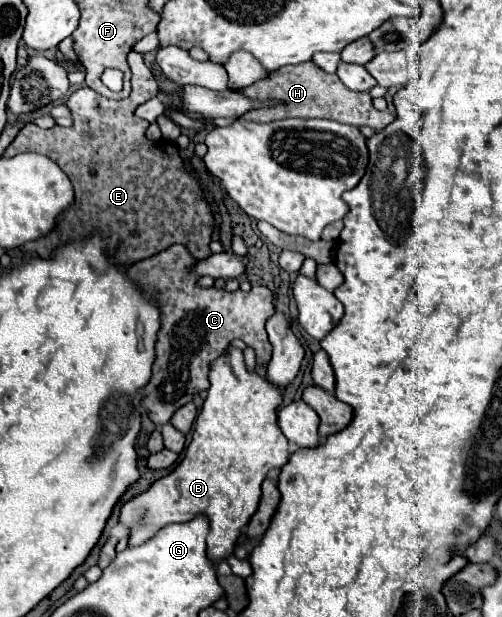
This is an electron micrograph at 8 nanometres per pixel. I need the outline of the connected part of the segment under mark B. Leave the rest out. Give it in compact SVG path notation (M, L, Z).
M280 313L272 315L272 319L266 323L266 331L268 331L270 343L274 347L272 361L268 363L268 371L266 371L266 379L272 385L264 377L260 377L258 373L246 371L244 357L242 357L240 349L230 347L230 349L226 349L222 359L216 359L216 363L212 363L208 397L202 405L200 415L194 421L192 441L186 449L184 459L178 463L178 467L172 473L154 481L146 491L142 491L140 495L136 495L128 503L124 503L120 509L119 522L130 528L128 545L142 545L148 539L152 539L166 525L186 523L186 521L192 521L196 515L206 515L210 519L210 535L208 535L208 549L206 549L208 559L212 563L218 563L218 561L230 557L234 543L242 533L242 527L248 525L250 517L254 515L254 511L258 507L260 485L266 479L266 473L270 469L284 467L288 463L288 457L290 457L288 439L282 435L282 431L276 423L276 407L282 401L280 389L286 389L290 385L290 381L294 381L294 377L300 369L304 349L298 343L298 339L294 337L292 329L288 327L286 317Z

